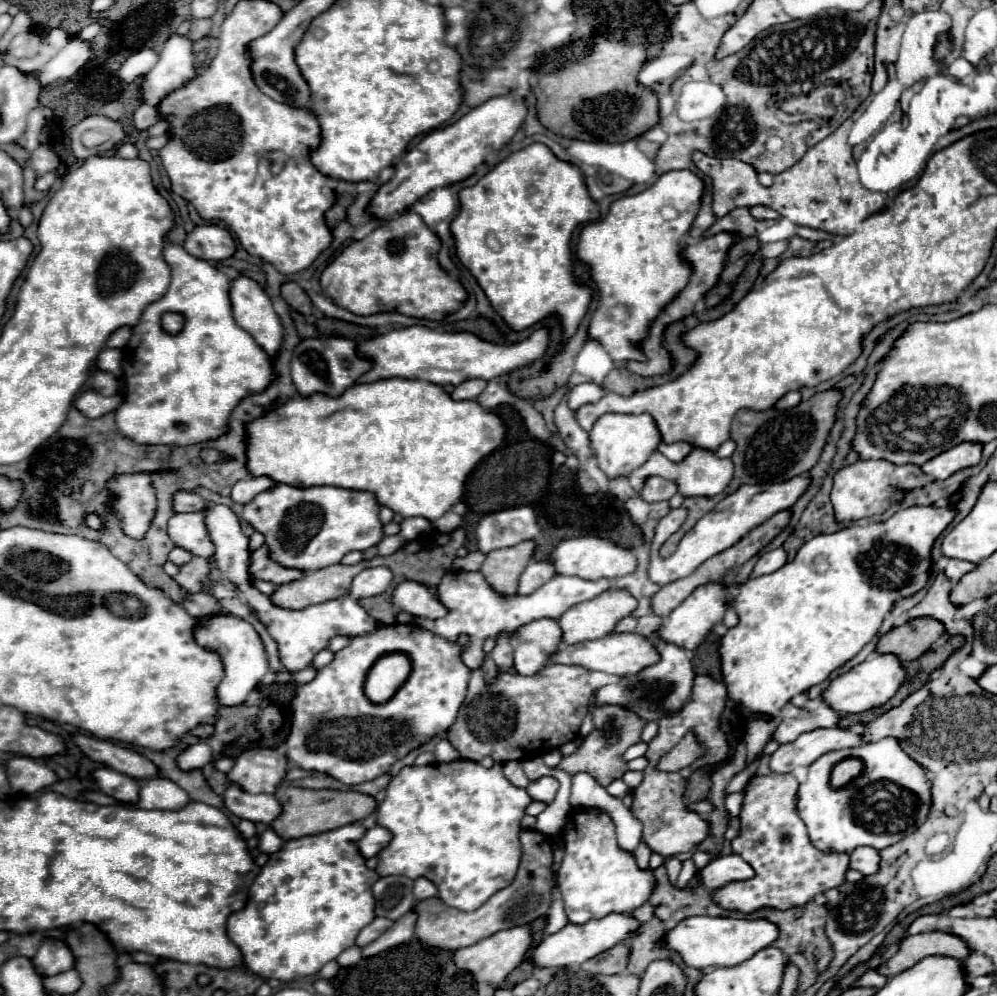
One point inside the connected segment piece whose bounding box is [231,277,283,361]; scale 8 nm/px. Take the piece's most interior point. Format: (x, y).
(252, 308)

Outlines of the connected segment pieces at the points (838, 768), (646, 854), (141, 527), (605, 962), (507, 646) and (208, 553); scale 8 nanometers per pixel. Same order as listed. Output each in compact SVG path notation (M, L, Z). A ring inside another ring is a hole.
M843 759L831 771L831 785L837 789L845 787L861 773L861 769L863 769L863 763L859 759Z
M641 843L635 851L635 859L637 859L637 867L639 869L647 869L649 867L649 857L651 857L651 851L645 847L645 843Z
M135 473L109 481L109 489L115 497L113 507L123 521L123 531L133 539L141 539L149 529L149 519L153 519L155 495L153 487L149 487L149 479L149 473Z
M615 945L607 951L603 951L601 955L585 961L581 965L583 971L589 973L601 973L601 975L615 975L615 973L623 973L625 971L625 947Z
M499 633L495 637L495 647L491 651L491 659L501 671L507 671L513 665L513 645L511 645L511 635Z
M193 511L193 513L181 513L173 515L167 523L167 533L169 539L189 551L195 557L203 557L213 563L213 543L209 543L209 537L205 535L205 523L203 523L203 513Z

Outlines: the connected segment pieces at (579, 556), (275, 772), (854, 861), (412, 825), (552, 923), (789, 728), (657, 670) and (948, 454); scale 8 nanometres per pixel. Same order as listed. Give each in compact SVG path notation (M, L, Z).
M573 537L573 539L561 541L547 555L547 559L553 563L555 575L573 575L573 577L581 577L587 581L595 581L595 579L603 579L603 577L613 579L613 577L629 575L637 567L635 555L629 549L621 549L613 541L605 541L599 537Z
M249 749L235 757L227 779L247 793L273 793L285 775L287 757L277 749Z
M857 847L849 857L849 869L855 869L863 875L871 875L879 869L879 851L873 847Z
M455 759L451 763L431 763L431 765L407 765L403 767L387 785L385 789L385 799L383 803L379 805L377 809L377 825L379 827L385 827L389 833L391 833L391 841L385 849L379 851L377 859L379 859L379 865L377 865L377 873L379 877L387 877L387 875L405 875L409 879L419 879L419 877L425 877L429 879L431 883L435 883L437 887L437 897L449 905L449 907L455 907L455 909L461 909L461 911L475 911L477 907L481 907L481 903L485 903L493 893L505 889L511 881L513 881L513 871L517 871L517 863L521 861L521 843L517 843L519 839L519 833L521 833L521 819L525 815L525 807L531 803L529 795L525 795L525 789L521 787L515 787L511 785L505 775L503 775L503 765L501 763L495 763L493 769L485 769L481 763L473 763L469 759Z
M558 883L552 889L551 907L547 913L547 923L545 923L545 933L557 933L561 927L565 927L569 921L565 919L565 911L563 911L563 903L561 903L561 893Z
M787 703L779 709L779 725L773 731L773 741L779 745L795 741L801 733L821 729L821 727L835 727L839 721L839 715L835 711L829 711L825 703L819 705L805 705L795 707Z
M659 643L657 651L661 659L655 665L649 665L635 675L625 675L621 677L619 683L609 683L597 689L593 693L595 705L597 707L619 705L627 711L633 711L641 721L655 721L679 713L691 701L691 693L693 693L695 673L691 669L691 653L681 651L681 647L673 647L667 643Z
M961 443L957 447L951 447L949 451L943 451L941 455L929 459L921 465L921 471L931 477L933 481L943 481L949 475L953 475L959 469L973 467L981 461L981 447L973 443Z

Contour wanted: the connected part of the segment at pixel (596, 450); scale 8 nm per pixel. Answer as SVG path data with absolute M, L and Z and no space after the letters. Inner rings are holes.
M607 413L597 419L595 427L589 433L589 441L597 467L605 473L605 477L617 479L617 477L627 477L631 471L641 467L649 459L649 455L657 451L657 445L661 443L661 435L651 415Z

